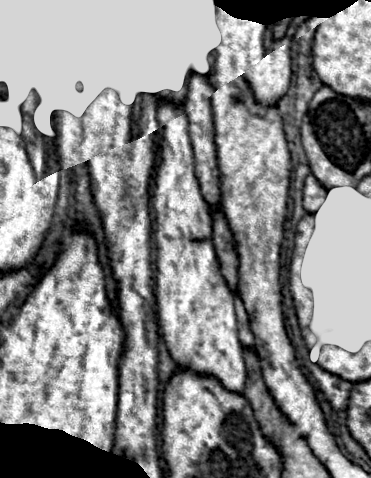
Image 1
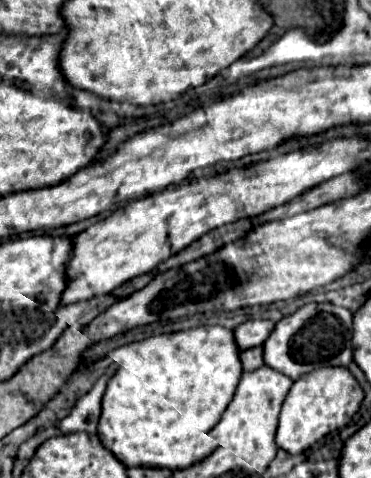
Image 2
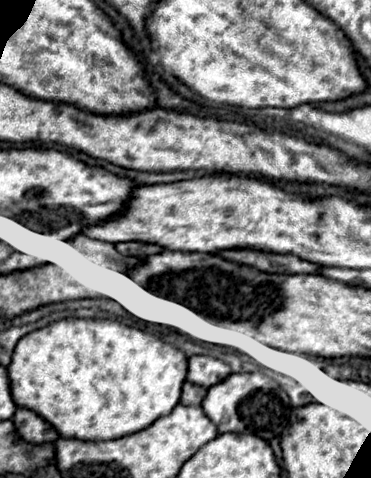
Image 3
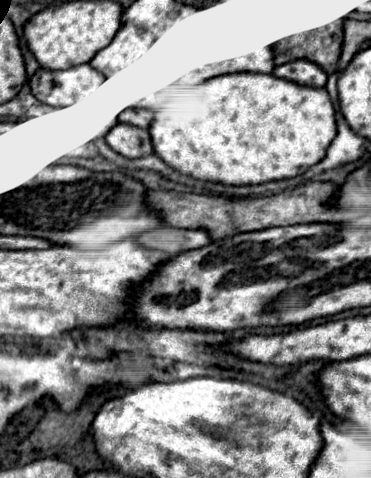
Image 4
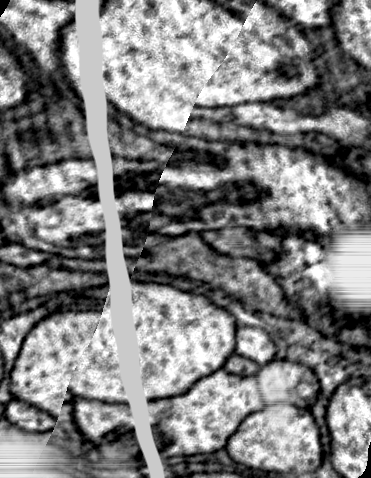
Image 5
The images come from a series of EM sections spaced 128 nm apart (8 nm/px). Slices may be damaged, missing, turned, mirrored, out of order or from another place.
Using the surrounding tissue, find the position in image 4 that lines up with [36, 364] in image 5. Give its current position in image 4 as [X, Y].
[304, 127]

